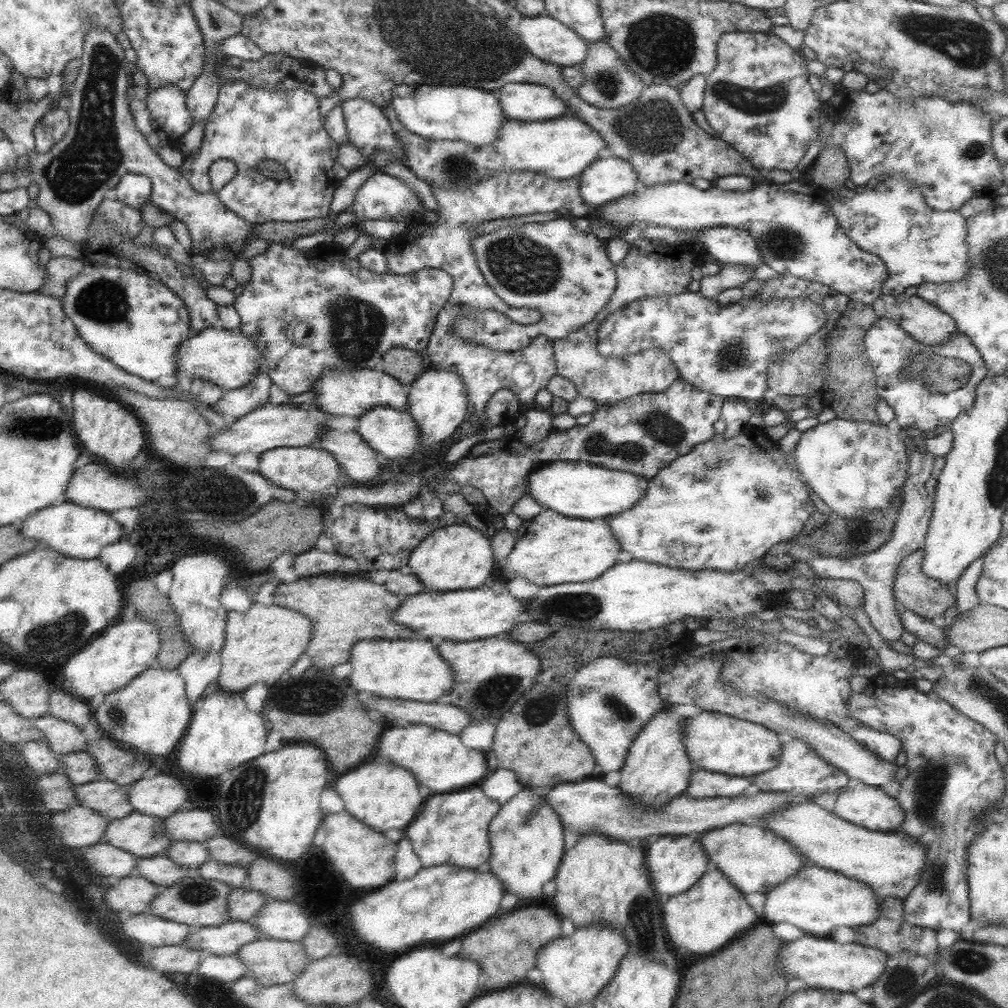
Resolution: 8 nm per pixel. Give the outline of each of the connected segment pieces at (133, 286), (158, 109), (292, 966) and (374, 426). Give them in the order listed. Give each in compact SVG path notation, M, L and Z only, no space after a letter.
M85 264L85 268L65 284L61 304L63 304L65 318L73 324L77 336L85 340L93 352L105 356L123 372L131 376L139 376L149 382L157 382L159 376L175 376L177 348L187 338L191 338L189 316L187 316L189 312L181 302L181 298L177 298L163 284L153 282L147 274L137 274L133 270Z
M165 84L161 88L149 88L145 106L151 114L151 124L163 146L179 140L195 124L189 116L185 104L185 92L175 84Z
M255 940L235 952L245 966L245 976L253 976L259 986L293 982L309 964L299 942Z
M377 406L357 418L355 430L383 462L391 462L397 456L409 458L421 448L421 434L409 412Z

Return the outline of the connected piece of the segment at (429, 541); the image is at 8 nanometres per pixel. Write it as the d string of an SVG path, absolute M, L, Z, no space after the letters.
M451 524L437 528L421 544L417 544L417 548L413 548L407 560L407 572L417 576L425 594L479 588L489 582L489 572L495 562L489 542L491 540L487 540L479 530L471 528L469 524Z

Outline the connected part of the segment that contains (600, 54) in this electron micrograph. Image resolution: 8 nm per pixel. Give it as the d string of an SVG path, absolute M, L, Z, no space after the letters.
M605 40L587 44L585 60L581 60L581 64L577 68L579 68L581 76L583 76L583 82L581 82L579 88L575 88L575 92L583 102L587 102L587 104L591 104L595 108L613 110L613 108L629 106L645 90L645 82L619 60L617 52Z

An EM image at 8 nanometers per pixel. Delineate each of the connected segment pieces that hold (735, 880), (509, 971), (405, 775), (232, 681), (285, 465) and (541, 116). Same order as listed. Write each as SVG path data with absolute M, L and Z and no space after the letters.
M729 824L695 836L709 862L715 864L717 872L721 872L721 876L729 880L743 896L751 892L767 894L771 888L783 880L789 880L789 876L805 866L803 858L793 850L789 842L777 838L771 830L765 830L759 824Z
M543 906L535 908L523 908L515 910L499 920L493 920L491 924L485 924L483 928L471 932L461 940L459 958L473 960L479 964L481 974L485 976L485 990L495 992L495 988L511 988L515 984L525 982L525 972L535 968L535 956L537 952L557 940L561 936L561 918L553 912L547 912Z
M389 762L363 764L355 770L349 770L333 784L331 788L339 794L345 812L381 834L385 834L387 830L405 830L423 802L423 798L419 796L421 788L415 778L407 770L397 768Z
M253 602L247 612L227 612L225 616L225 642L219 652L221 670L217 676L217 686L221 692L245 692L251 684L263 682L267 686L275 684L295 660L307 648L311 638L311 622L307 616L281 608L277 604L257 604Z
M301 446L301 448L273 448L269 452L263 452L259 456L259 468L257 474L261 474L267 482L271 482L277 488L289 490L289 492L299 492L299 490L309 490L309 494L319 496L331 490L333 482L339 478L339 468L337 460L325 452L319 450L317 446Z
M505 84L499 88L497 98L505 120L551 122L567 116L563 100L541 84Z

